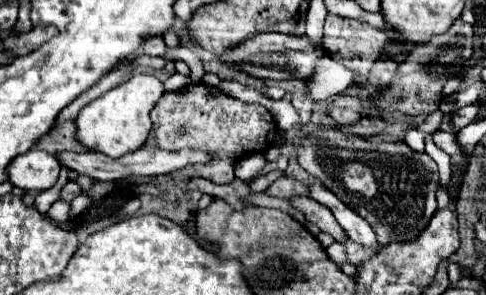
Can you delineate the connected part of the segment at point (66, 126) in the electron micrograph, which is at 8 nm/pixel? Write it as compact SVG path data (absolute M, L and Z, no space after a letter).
M65 121L61 125L51 127L51 131L47 135L43 135L43 139L39 139L39 143L35 143L35 147L45 149L47 153L57 153L57 151L83 153L83 151L87 151L75 139L75 123L73 121Z

